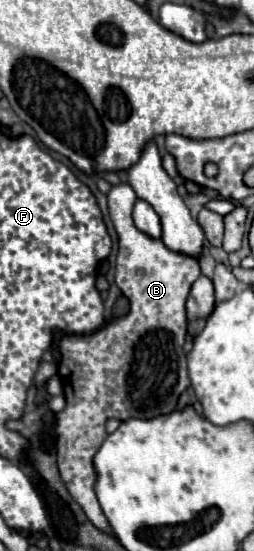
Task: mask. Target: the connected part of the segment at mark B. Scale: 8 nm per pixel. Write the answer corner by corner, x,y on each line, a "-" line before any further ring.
128,184
114,186
108,194
110,218
120,244
116,286
128,298
130,312
88,336
64,334
60,338
58,376
64,382
66,408
58,412
52,422
58,436
60,476
90,522
108,534
112,534
112,530
94,494
96,472
92,466
92,458
104,442
104,422
108,418
152,418
156,412
168,414
176,408
178,394
190,386
186,354
182,350
186,340
184,304
190,286
200,276
196,258
168,250
162,240
152,240
134,226
132,198
136,198
136,192

